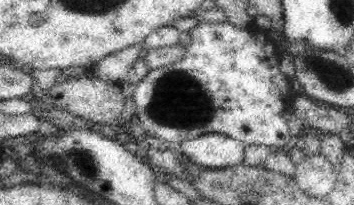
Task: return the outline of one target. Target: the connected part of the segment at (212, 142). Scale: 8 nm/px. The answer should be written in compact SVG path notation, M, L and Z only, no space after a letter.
M210 133L180 143L183 155L205 168L231 168L244 161L245 142Z

